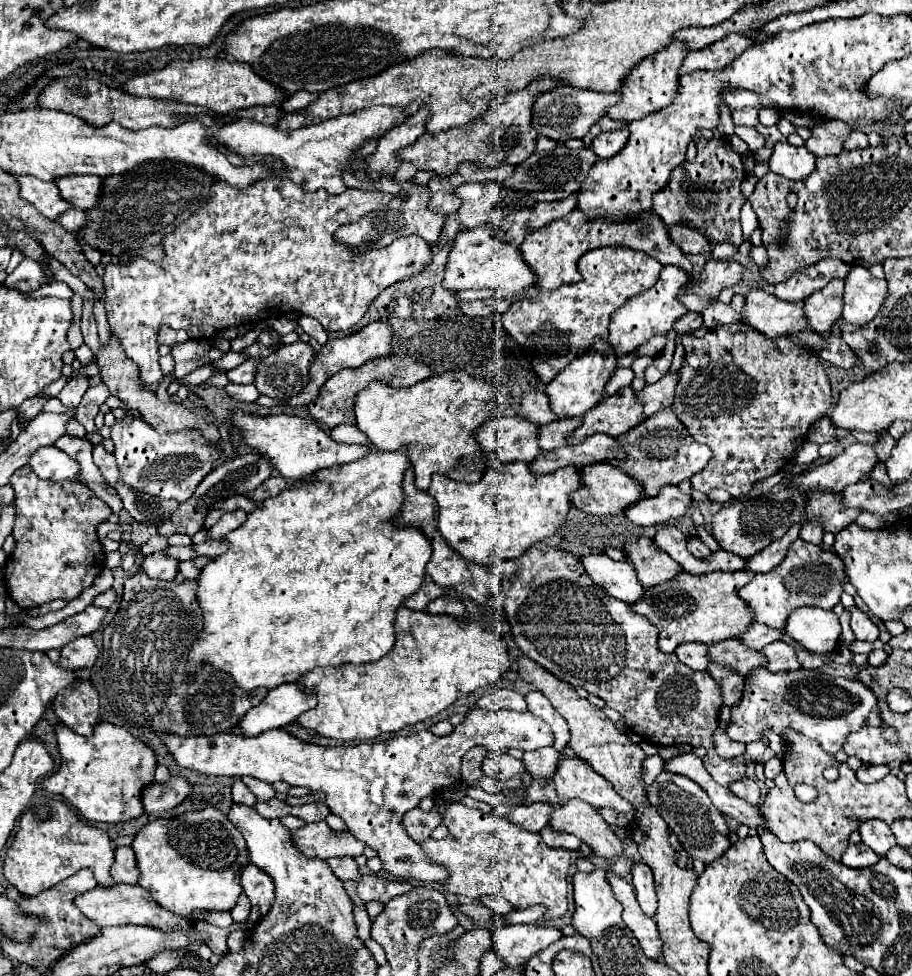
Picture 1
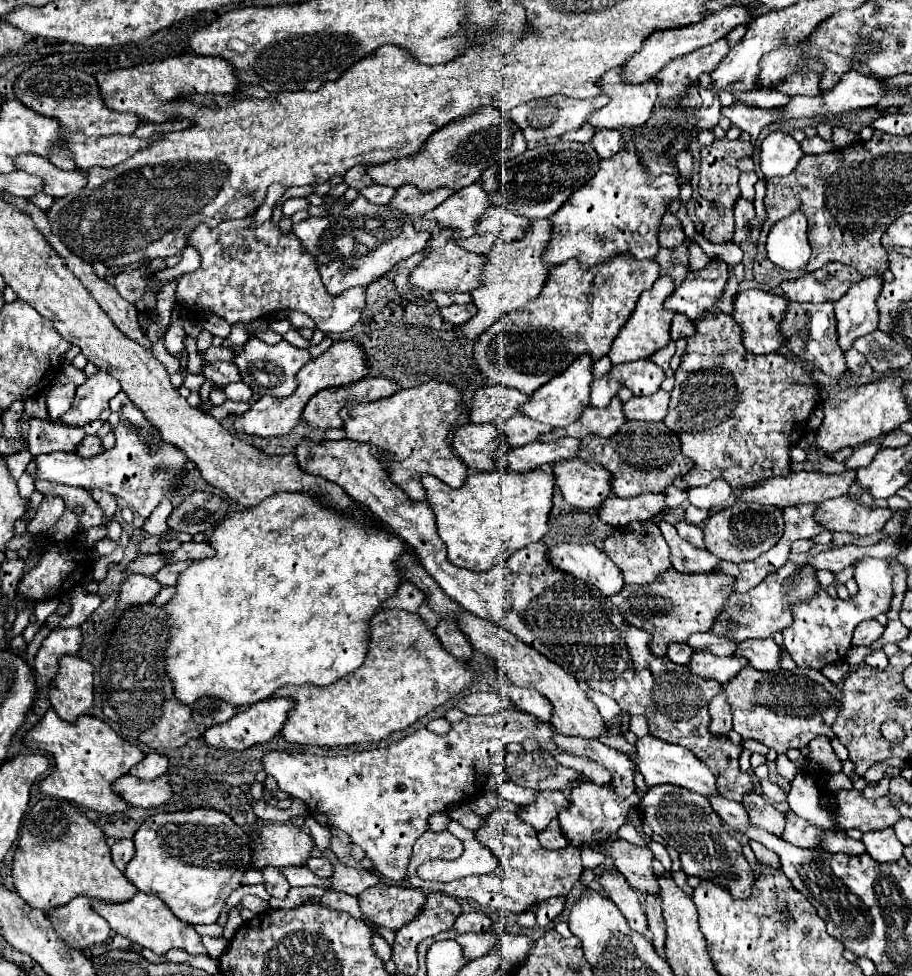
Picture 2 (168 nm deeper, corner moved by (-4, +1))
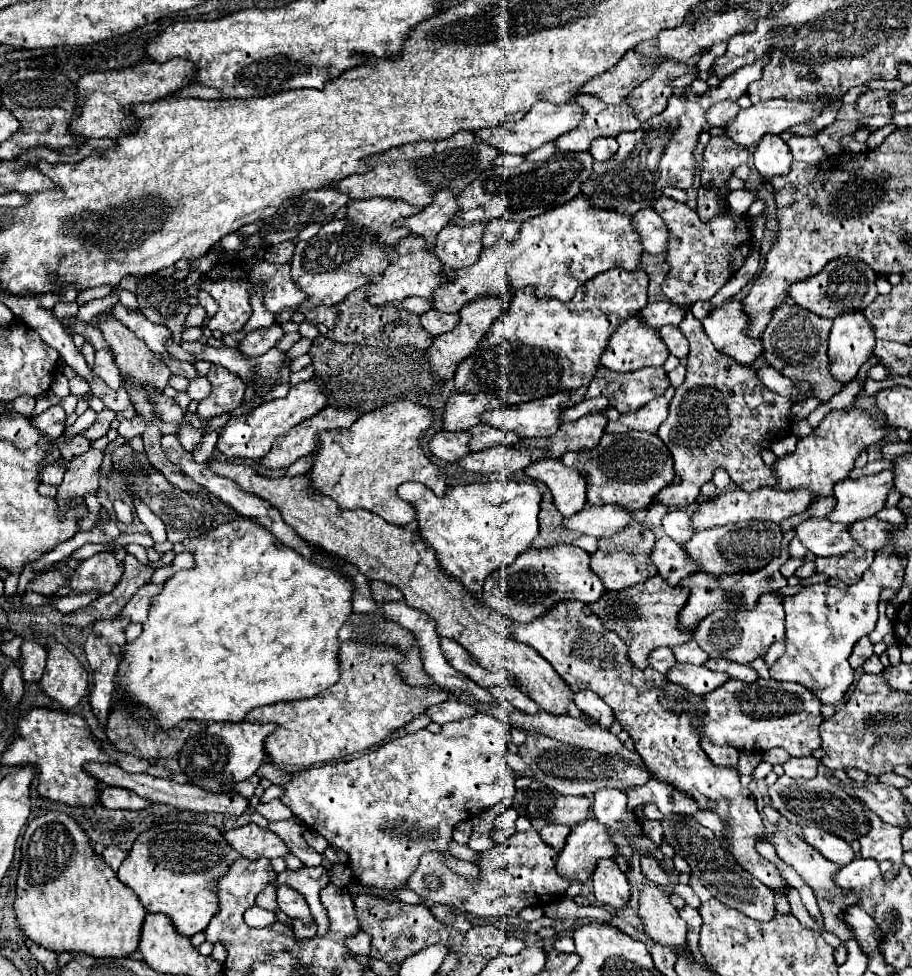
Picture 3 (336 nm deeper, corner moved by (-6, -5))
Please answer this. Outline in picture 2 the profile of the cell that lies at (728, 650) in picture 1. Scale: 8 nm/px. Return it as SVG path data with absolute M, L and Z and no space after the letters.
M695 651L687 667L691 669L691 673L703 679L715 679L723 685L731 681L733 675L741 671L741 667L745 667L745 661L741 661L739 657L713 657L711 653Z

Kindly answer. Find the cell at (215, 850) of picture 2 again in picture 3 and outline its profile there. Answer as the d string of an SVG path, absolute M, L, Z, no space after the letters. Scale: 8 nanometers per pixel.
M169 823L169 825L153 827L135 839L129 851L129 857L123 861L123 867L119 867L117 871L117 877L121 879L121 883L125 883L137 893L139 901L145 905L147 911L165 913L167 917L171 917L171 921L175 923L181 935L193 937L195 933L203 931L209 925L209 921L219 913L217 885L219 885L219 879L229 871L229 867L237 859L241 857L223 839L223 833L219 829L211 825L203 825L203 823Z

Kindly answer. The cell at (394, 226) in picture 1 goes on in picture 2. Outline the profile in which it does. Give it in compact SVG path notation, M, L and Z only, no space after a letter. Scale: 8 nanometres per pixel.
M357 197L343 213L329 217L309 217L293 225L303 249L317 261L321 281L329 295L337 297L351 287L367 287L383 277L399 261L425 249L431 233L417 233L407 217L373 205L365 197Z

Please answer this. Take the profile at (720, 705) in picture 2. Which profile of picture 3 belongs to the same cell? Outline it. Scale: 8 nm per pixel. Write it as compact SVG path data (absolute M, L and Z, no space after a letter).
M703 735L703 739L701 739L701 747L703 747L703 751L711 757L711 761L713 763L717 763L717 765L733 765L733 767L737 767L737 757L739 757L739 751L735 749L735 747L731 747L731 745L717 745L717 743L713 743L707 735Z

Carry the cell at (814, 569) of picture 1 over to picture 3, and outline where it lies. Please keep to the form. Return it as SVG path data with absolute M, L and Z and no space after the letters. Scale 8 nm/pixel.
M763 593L753 609L747 611L713 611L707 619L695 629L695 641L711 657L723 657L737 663L751 663L757 657L763 657L771 643L785 637L785 615L783 615L783 595L781 593Z

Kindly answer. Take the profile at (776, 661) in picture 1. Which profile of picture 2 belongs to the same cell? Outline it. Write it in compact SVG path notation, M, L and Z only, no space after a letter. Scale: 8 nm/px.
M771 637L765 641L743 641L733 655L747 659L757 671L773 671L779 667L779 645Z

